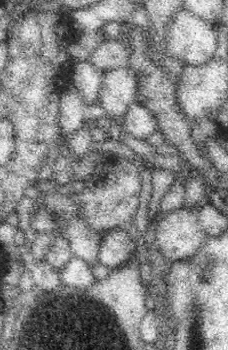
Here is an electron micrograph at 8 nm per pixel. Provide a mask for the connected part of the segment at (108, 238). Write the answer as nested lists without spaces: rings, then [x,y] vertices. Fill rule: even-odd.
[[[128,227],[103,232],[100,235],[98,262],[110,270],[116,270],[122,266],[137,246],[137,243],[132,239],[132,234]]]

